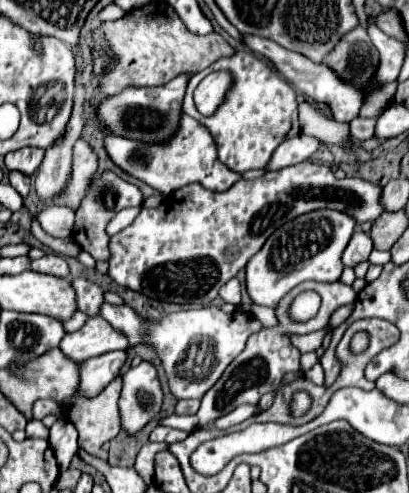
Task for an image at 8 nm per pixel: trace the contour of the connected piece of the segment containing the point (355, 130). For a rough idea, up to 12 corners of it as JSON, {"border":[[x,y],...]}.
{"border":[[375,117],[351,121],[351,137],[357,141],[371,139],[375,133]]}

